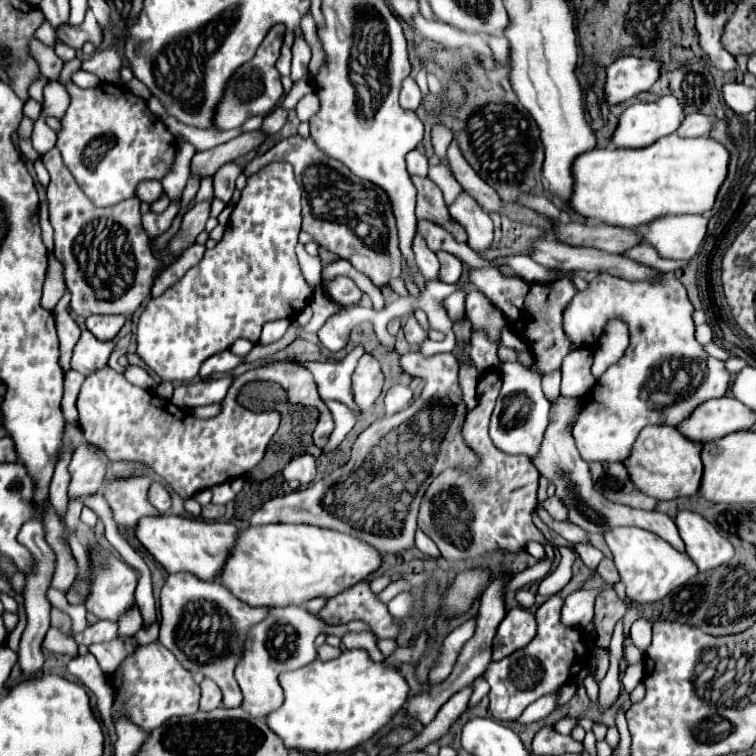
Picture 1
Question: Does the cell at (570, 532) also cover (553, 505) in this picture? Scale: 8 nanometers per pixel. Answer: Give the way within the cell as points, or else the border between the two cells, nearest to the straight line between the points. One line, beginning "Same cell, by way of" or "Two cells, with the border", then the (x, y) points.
Two cells, with the border (537, 505), (543, 505), (546, 508), (546, 511), (548, 511), (548, 513), (556, 521), (561, 521), (564, 523), (571, 522)

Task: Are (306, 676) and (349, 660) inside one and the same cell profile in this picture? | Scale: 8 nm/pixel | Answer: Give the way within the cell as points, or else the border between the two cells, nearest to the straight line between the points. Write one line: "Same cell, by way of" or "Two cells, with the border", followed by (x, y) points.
Same cell, by way of (332, 674)

